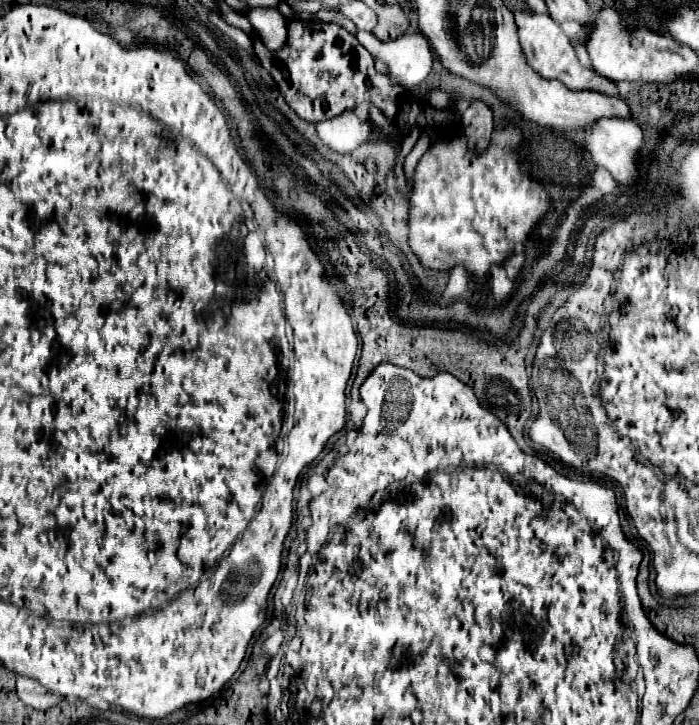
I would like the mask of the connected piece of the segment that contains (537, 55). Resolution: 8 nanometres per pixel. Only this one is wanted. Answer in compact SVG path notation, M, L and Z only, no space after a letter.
M513 9L515 23L519 27L519 39L523 53L527 55L527 63L545 79L559 79L569 89L597 89L609 95L617 93L617 87L601 75L595 75L593 69L583 67L575 55L575 49L561 27L547 13L527 13L521 9Z

